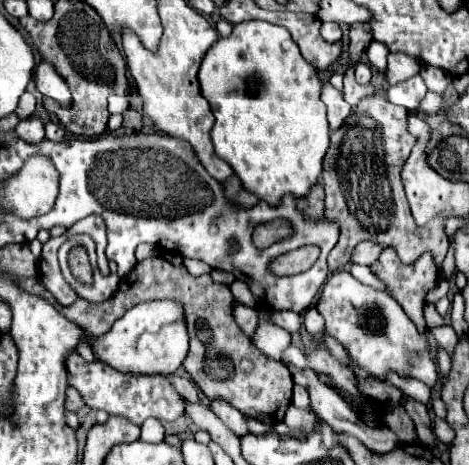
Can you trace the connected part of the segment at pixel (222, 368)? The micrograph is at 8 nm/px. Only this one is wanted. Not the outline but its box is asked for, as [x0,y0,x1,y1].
[53,258,293,426]

